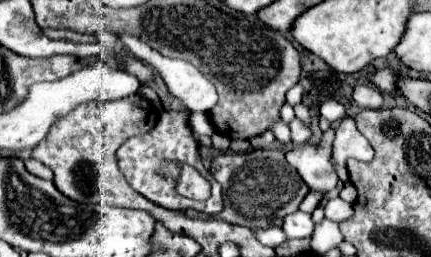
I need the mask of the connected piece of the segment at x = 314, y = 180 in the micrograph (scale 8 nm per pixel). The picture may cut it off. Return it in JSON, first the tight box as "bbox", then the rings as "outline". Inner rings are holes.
{"bbox":[288,128,338,192],"outline":[[[331,128],[323,133],[318,147],[300,146],[288,152],[288,164],[298,170],[302,180],[310,186],[310,190],[330,192],[338,184],[338,176],[328,160],[332,155],[332,142],[335,131]]]}

